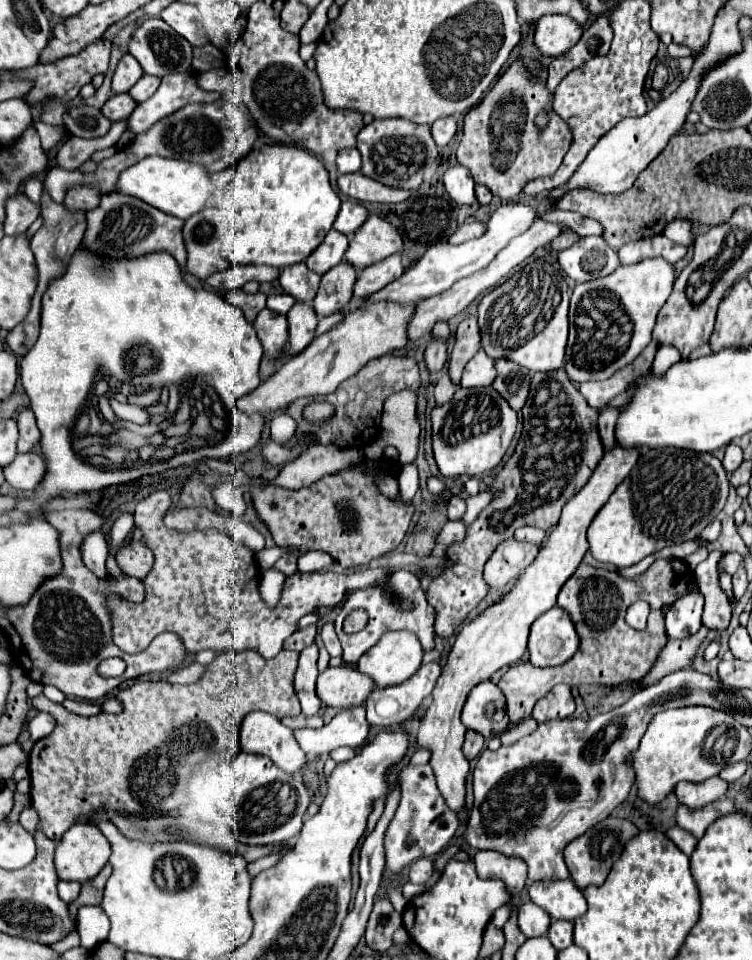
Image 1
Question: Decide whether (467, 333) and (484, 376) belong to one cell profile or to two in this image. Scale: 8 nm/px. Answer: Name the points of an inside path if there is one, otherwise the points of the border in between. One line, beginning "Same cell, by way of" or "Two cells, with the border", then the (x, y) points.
Two cells, with the border (459, 387), (464, 367), (481, 348)

